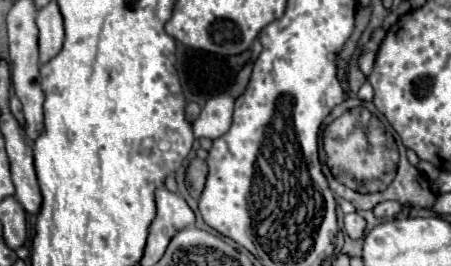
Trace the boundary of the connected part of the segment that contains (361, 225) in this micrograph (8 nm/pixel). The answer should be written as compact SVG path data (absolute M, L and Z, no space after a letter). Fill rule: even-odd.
M356 212L354 214L346 214L344 228L346 228L346 234L350 238L362 238L364 236L364 228L366 228L366 220Z

